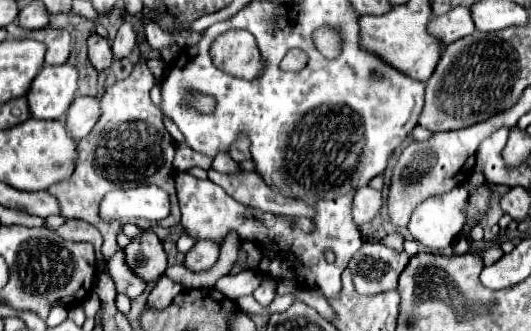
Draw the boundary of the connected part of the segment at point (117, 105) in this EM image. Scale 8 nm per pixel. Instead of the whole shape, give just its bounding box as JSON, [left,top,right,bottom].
[47,61,181,261]

